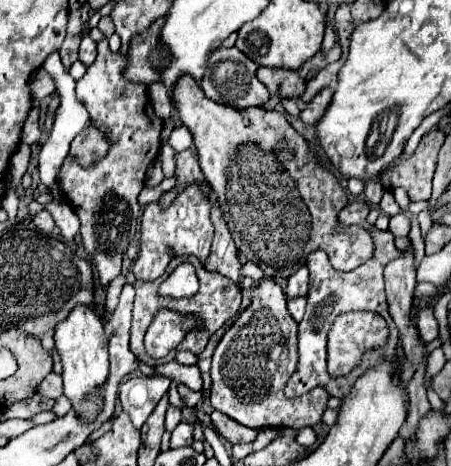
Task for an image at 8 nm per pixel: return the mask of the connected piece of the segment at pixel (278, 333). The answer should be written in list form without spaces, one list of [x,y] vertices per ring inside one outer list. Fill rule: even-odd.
[[[273,278],[257,282],[251,304],[227,328],[213,352],[211,406],[247,428],[305,428],[321,422],[329,394],[313,388],[299,398],[285,398],[283,388],[297,364],[297,322],[287,312],[287,298]]]

